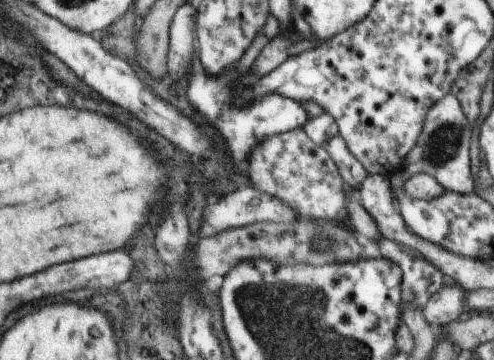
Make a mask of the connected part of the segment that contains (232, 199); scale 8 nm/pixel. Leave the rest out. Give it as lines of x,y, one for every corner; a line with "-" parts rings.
245,187
245,189
237,189
233,193
227,193
225,197
221,197
221,201
215,201
213,205
205,207
203,221
201,221
197,235
208,238
225,229
233,229
233,227
243,227
257,222
289,223
295,219
296,213
276,197
259,193
252,187

